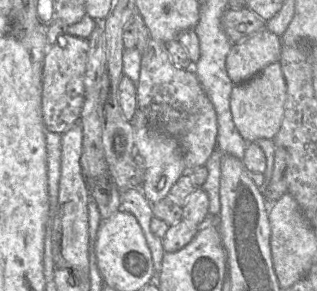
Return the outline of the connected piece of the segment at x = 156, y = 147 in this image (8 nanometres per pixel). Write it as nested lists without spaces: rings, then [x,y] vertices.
[[[139,109],[130,122],[133,126],[135,149],[143,156],[146,163],[141,190],[145,198],[153,204],[168,195],[171,187],[181,175],[187,172],[187,169],[177,141],[169,135],[153,133],[148,128],[146,118]]]

